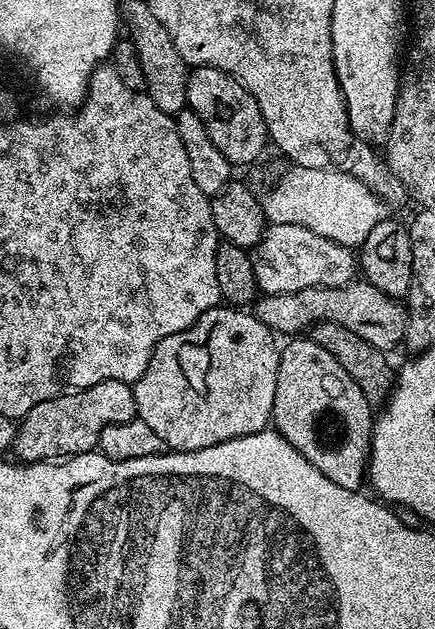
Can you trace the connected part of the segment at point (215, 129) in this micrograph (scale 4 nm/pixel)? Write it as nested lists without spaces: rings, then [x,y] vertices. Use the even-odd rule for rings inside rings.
[[[194,67],[187,82],[187,107],[207,126],[211,142],[231,166],[253,164],[265,152],[265,144],[270,143],[269,131],[263,122],[259,102],[231,74],[218,68]]]

